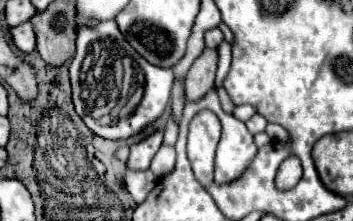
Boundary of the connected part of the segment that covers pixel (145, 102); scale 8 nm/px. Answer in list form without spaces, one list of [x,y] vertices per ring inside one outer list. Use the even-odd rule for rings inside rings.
[[[114,19],[82,25],[76,39],[76,55],[70,61],[72,99],[82,121],[104,139],[126,139],[154,123],[170,101],[172,69],[150,65],[124,39]]]

